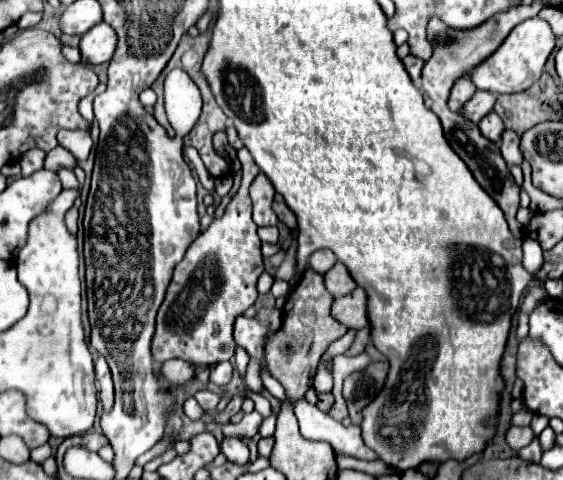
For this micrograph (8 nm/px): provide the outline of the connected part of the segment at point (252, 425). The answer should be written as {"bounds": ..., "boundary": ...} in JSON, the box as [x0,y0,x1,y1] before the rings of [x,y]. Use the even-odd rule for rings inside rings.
{"bounds":[222,412,262,438],"boundary":[[[258,412],[244,414],[244,418],[238,424],[227,423],[222,427],[224,436],[238,436],[238,438],[252,438],[258,432],[258,426],[262,422],[262,416]]]}

